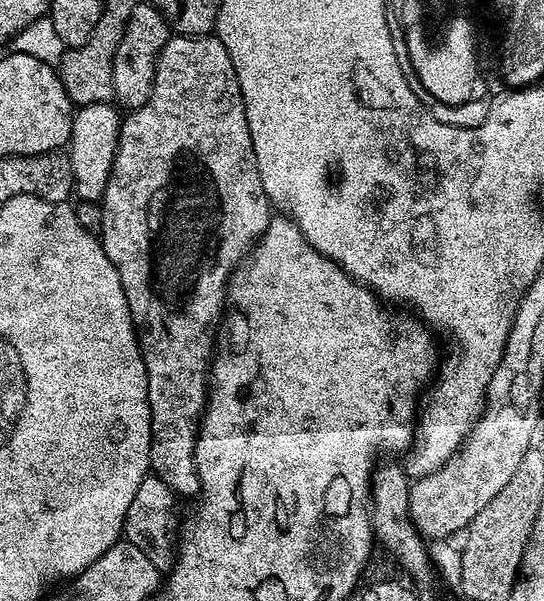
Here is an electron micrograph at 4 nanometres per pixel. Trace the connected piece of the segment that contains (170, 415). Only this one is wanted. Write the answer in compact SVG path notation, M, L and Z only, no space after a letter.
M173 36L161 49L155 64L155 80L147 104L124 115L119 132L119 144L115 152L115 164L111 168L109 183L105 195L99 199L99 205L103 212L103 224L99 231L101 247L105 249L111 264L115 264L119 272L119 280L127 296L127 308L131 312L133 327L137 329L137 342L141 345L141 355L147 372L147 400L151 408L150 471L156 474L159 480L163 480L163 484L167 484L174 495L196 495L201 485L195 468L193 449L197 439L197 427L201 425L201 416L205 412L211 363L215 353L215 331L223 318L229 275L241 265L253 243L269 227L271 217L271 203L263 188L259 164L255 164L255 148L251 144L251 132L247 128L247 112L239 80L235 76L231 56L227 56L227 48L223 48L223 44L216 36Z

